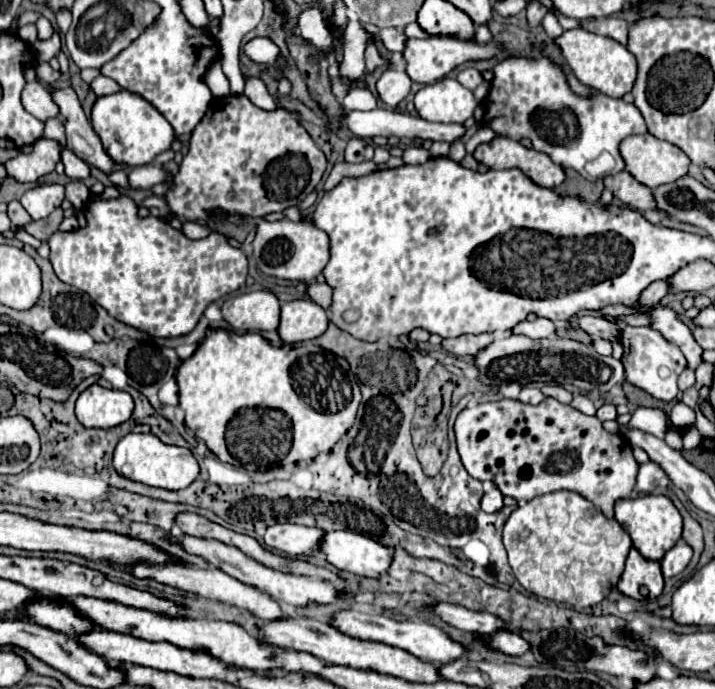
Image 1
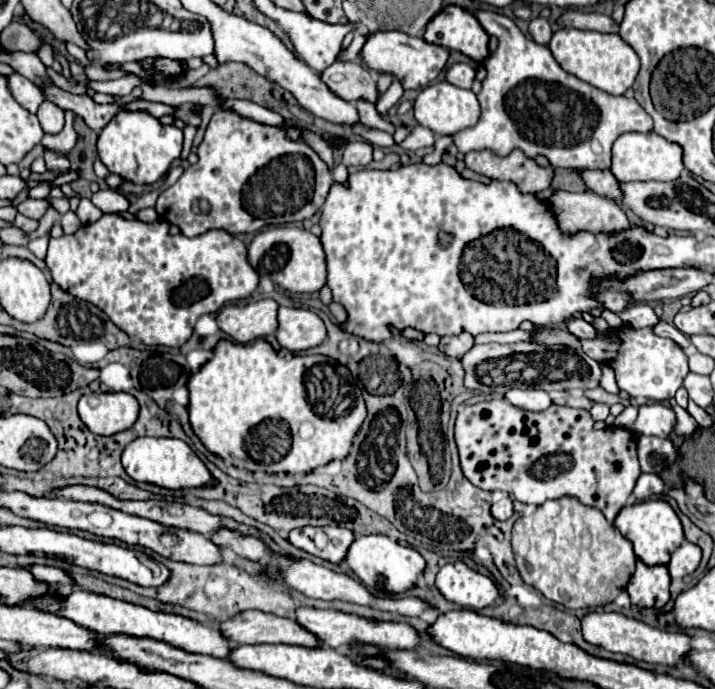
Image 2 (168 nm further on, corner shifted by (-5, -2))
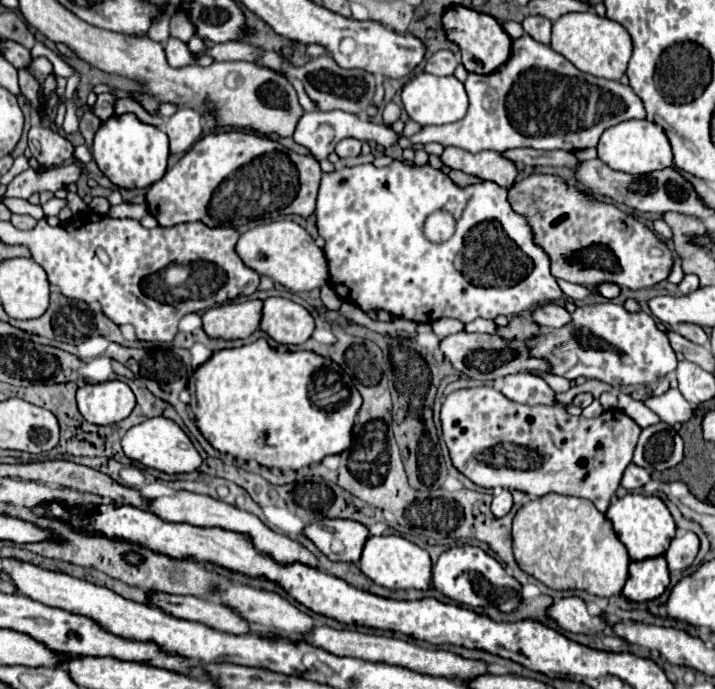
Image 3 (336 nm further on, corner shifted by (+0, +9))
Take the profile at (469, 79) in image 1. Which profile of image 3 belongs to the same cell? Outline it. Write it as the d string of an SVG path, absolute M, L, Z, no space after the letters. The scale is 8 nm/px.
M438 50L436 54L432 54L426 60L424 72L434 74L434 76L450 76L450 74L454 74L454 68L456 68L454 54L450 50Z

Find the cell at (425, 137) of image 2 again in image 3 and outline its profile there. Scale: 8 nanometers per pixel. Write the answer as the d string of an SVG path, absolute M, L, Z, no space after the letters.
M522 36L522 38L514 40L512 56L498 72L488 74L488 76L468 74L464 88L466 88L468 102L470 102L466 116L452 124L422 128L418 134L414 134L410 138L414 144L438 142L442 146L456 146L466 152L482 152L482 150L504 152L510 148L576 152L582 148L596 146L602 132L614 124L620 124L620 122L632 120L632 118L646 118L642 100L634 94L634 90L630 86L580 72L564 56L554 52L550 46L536 44L536 40L532 40L530 36Z

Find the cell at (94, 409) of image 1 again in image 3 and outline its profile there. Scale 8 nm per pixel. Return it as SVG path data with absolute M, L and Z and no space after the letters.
M120 380L86 384L78 388L76 400L80 414L92 424L116 424L124 420L136 404L128 384Z

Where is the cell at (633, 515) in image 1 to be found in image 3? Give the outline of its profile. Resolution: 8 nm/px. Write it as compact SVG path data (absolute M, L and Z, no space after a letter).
M626 494L624 498L618 498L606 512L606 518L612 522L616 536L626 546L630 560L646 560L654 556L662 556L670 540L674 538L676 524L670 514L670 510L664 506L664 502L656 496L642 496L642 494Z

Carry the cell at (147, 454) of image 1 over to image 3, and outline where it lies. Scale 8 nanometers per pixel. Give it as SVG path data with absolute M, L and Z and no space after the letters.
M164 416L148 418L148 420L140 422L138 426L132 426L122 438L122 448L130 460L140 462L146 468L156 468L156 470L162 470L168 474L194 472L202 464L202 458L200 458L198 450L194 448L194 444L190 442L190 438L186 436L186 432L176 422L172 422Z

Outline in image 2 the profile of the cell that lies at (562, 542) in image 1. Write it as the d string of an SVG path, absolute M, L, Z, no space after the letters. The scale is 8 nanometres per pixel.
M577 497L545 501L533 515L519 517L513 525L511 545L521 579L565 609L611 603L627 587L637 561L631 541L613 523L607 523L599 509L583 505Z

